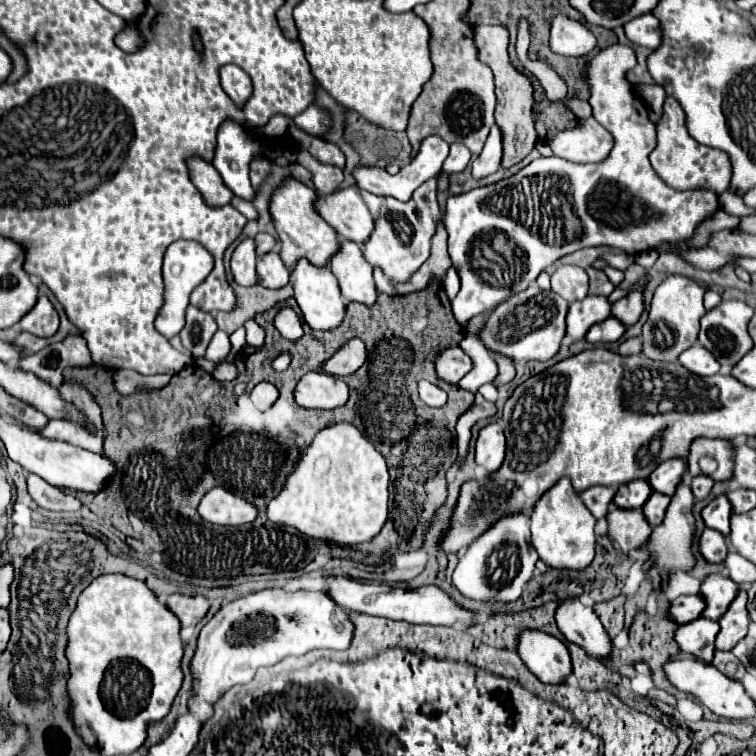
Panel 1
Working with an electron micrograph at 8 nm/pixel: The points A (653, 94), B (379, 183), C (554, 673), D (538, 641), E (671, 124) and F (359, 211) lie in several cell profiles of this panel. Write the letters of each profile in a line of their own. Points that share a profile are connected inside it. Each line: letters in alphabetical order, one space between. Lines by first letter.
A
B
C D
E
F

